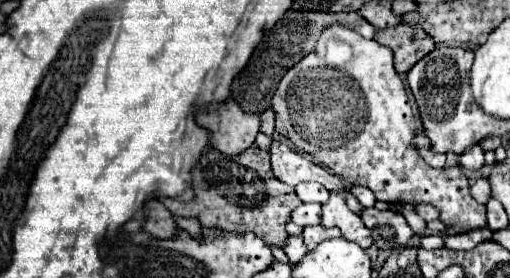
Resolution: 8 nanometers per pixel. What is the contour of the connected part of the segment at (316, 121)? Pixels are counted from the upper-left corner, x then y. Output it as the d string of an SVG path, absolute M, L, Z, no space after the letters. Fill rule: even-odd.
M330 25L318 39L316 51L298 61L280 81L272 109L276 113L276 131L288 137L296 149L312 155L316 163L326 165L336 175L344 177L352 185L368 187L378 201L396 205L420 205L430 203L440 211L440 219L454 231L468 231L486 225L486 207L476 203L470 195L470 183L462 173L462 167L434 169L412 147L414 115L408 105L402 79L392 67L392 51L374 39L368 41L356 31L344 25ZM354 83L360 93L354 93ZM362 93L366 99L366 121L362 125Z

